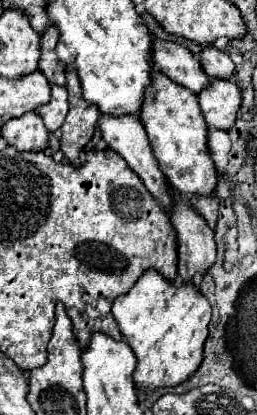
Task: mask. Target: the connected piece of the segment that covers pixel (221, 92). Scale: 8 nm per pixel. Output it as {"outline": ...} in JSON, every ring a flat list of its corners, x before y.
{"outline":[[211,80,211,86,199,94,203,116,211,128,229,130,237,120,241,108,239,86,231,80]]}

